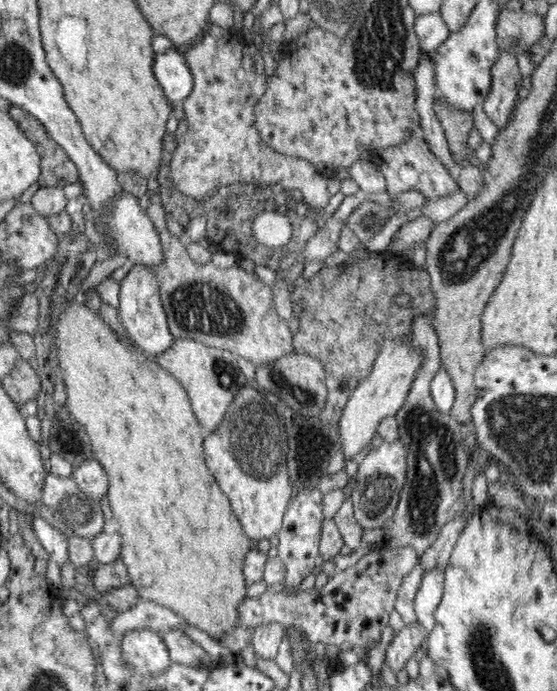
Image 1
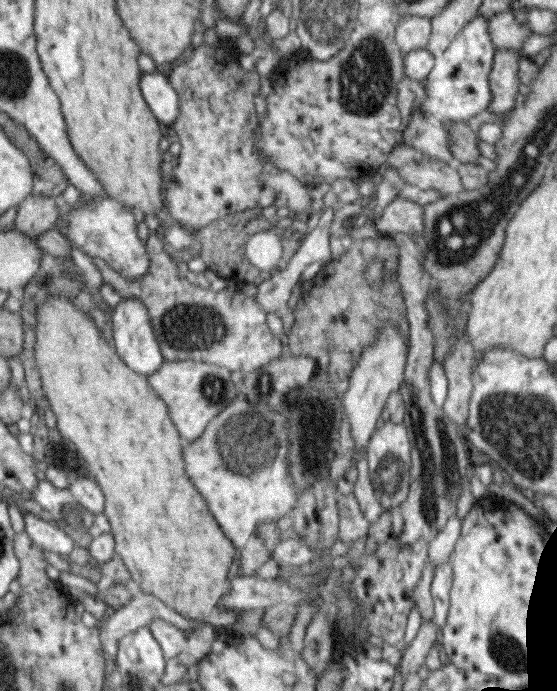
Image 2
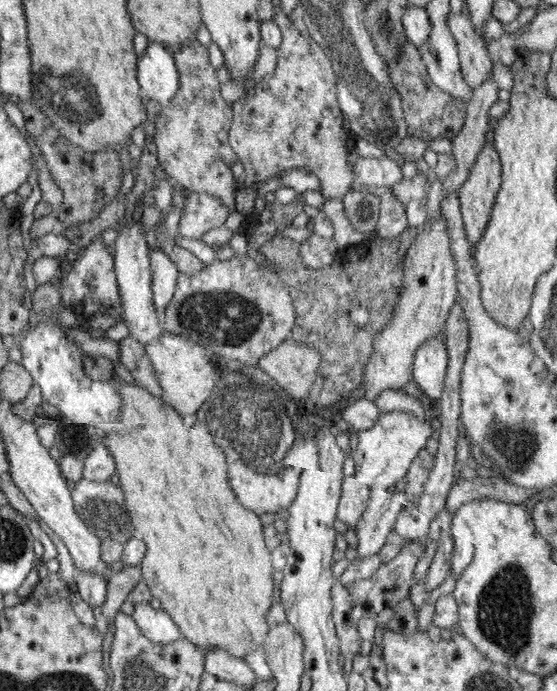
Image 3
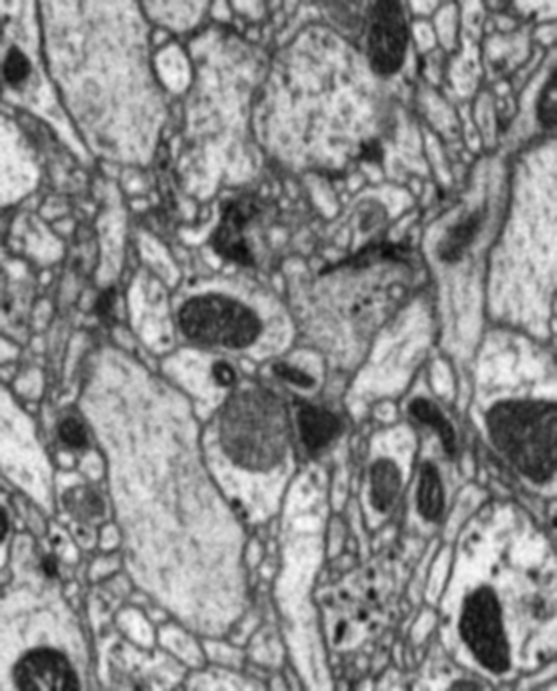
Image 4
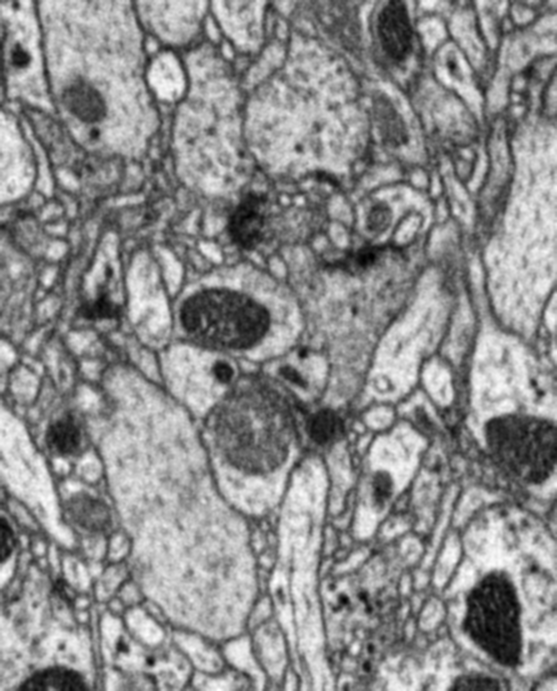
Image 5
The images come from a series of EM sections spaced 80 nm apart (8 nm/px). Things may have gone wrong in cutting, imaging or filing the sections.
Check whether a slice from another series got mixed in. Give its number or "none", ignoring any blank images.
none

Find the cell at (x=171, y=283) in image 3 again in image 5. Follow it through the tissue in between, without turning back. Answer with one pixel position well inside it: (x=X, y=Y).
(x=173, y=268)

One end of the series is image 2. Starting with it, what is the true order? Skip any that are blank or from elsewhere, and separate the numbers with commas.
2, 1, 4, 5, 3

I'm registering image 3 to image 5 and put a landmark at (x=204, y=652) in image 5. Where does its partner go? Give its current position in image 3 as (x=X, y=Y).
(x=215, y=655)

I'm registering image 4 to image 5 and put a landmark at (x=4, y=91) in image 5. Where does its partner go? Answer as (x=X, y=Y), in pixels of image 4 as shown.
(x=6, y=94)

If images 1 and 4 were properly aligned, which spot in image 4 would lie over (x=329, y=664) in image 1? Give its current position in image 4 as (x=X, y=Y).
(x=343, y=670)

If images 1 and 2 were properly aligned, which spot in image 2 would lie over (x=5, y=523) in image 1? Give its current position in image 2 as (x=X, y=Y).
(x=9, y=529)

